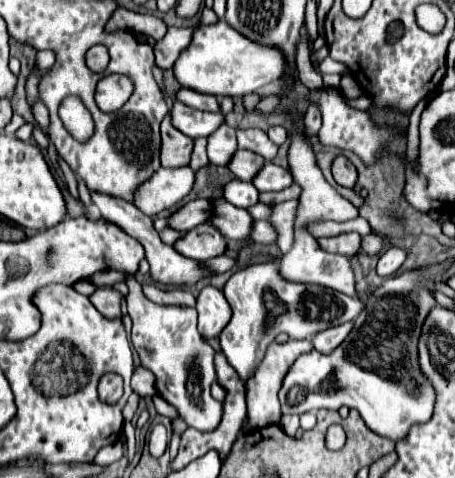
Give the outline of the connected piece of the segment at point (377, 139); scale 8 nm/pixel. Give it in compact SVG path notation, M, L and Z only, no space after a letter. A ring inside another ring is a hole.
M334 88L310 90L308 100L310 102L318 102L320 110L322 110L322 128L318 132L318 138L320 138L322 144L344 148L344 150L352 150L366 164L372 164L376 160L376 156L380 156L384 150L396 152L396 154L400 154L406 160L406 156L404 156L404 152L406 152L406 136L394 136L394 132L390 132L390 128L386 128L386 126L384 128L376 128L366 112L354 110L354 108L350 108L344 102L346 96L340 90L334 90Z

